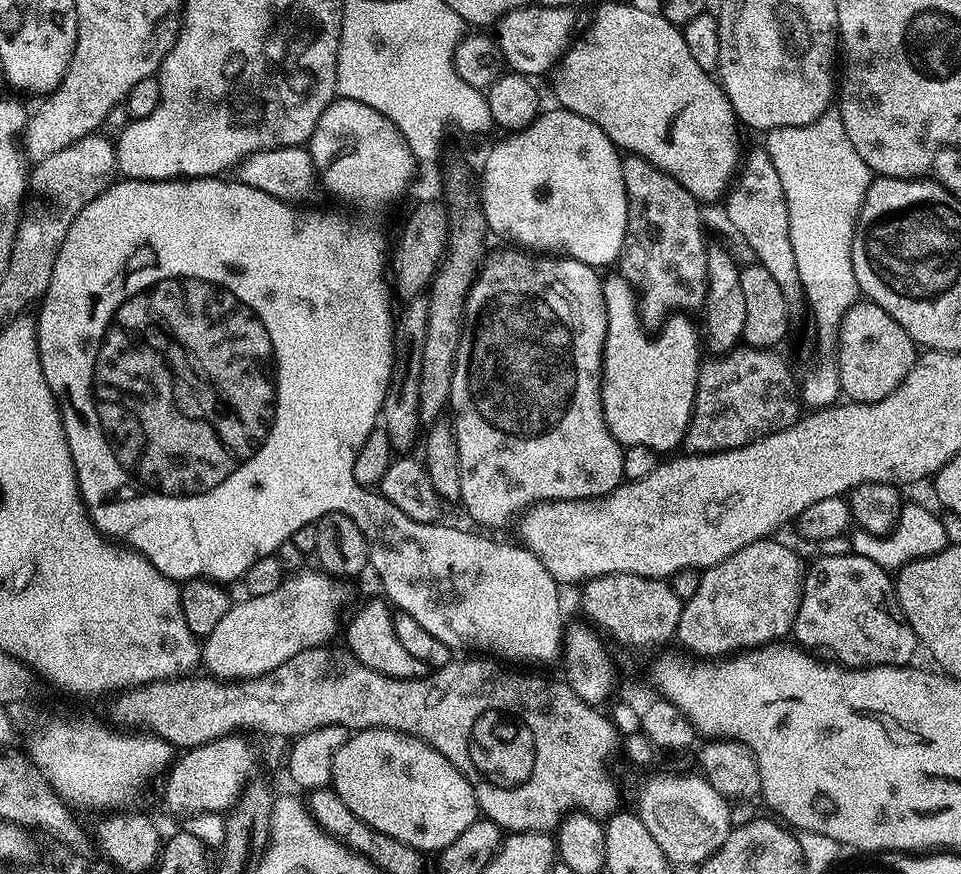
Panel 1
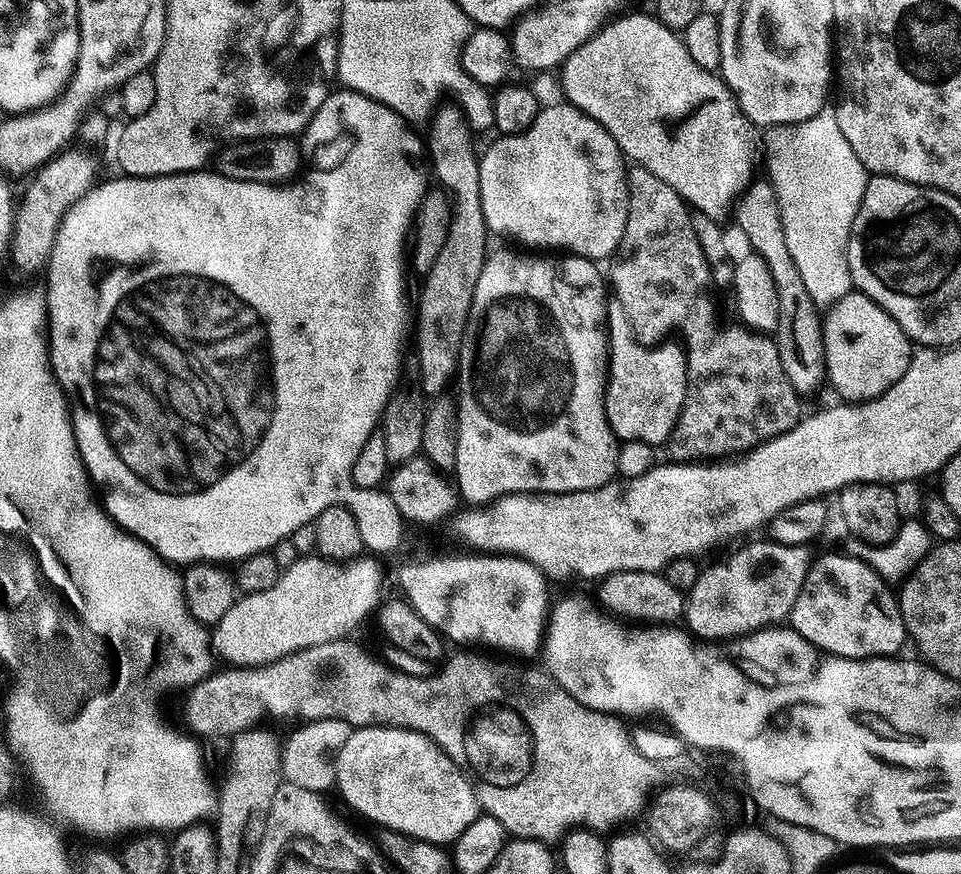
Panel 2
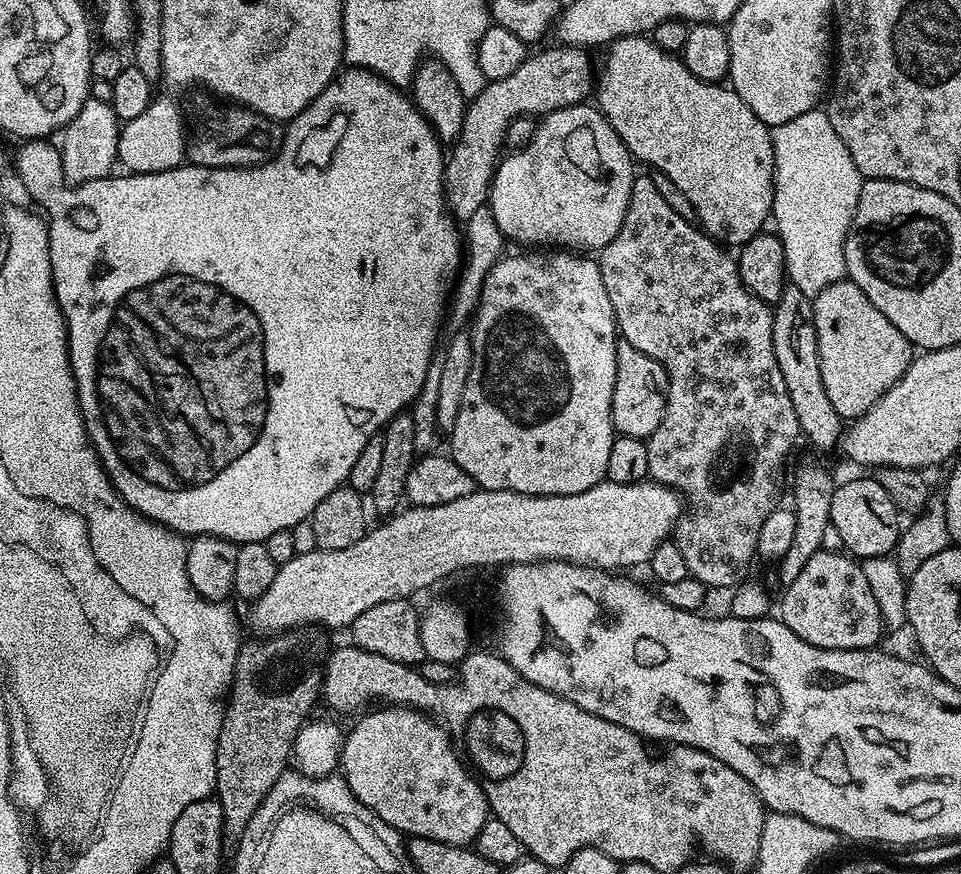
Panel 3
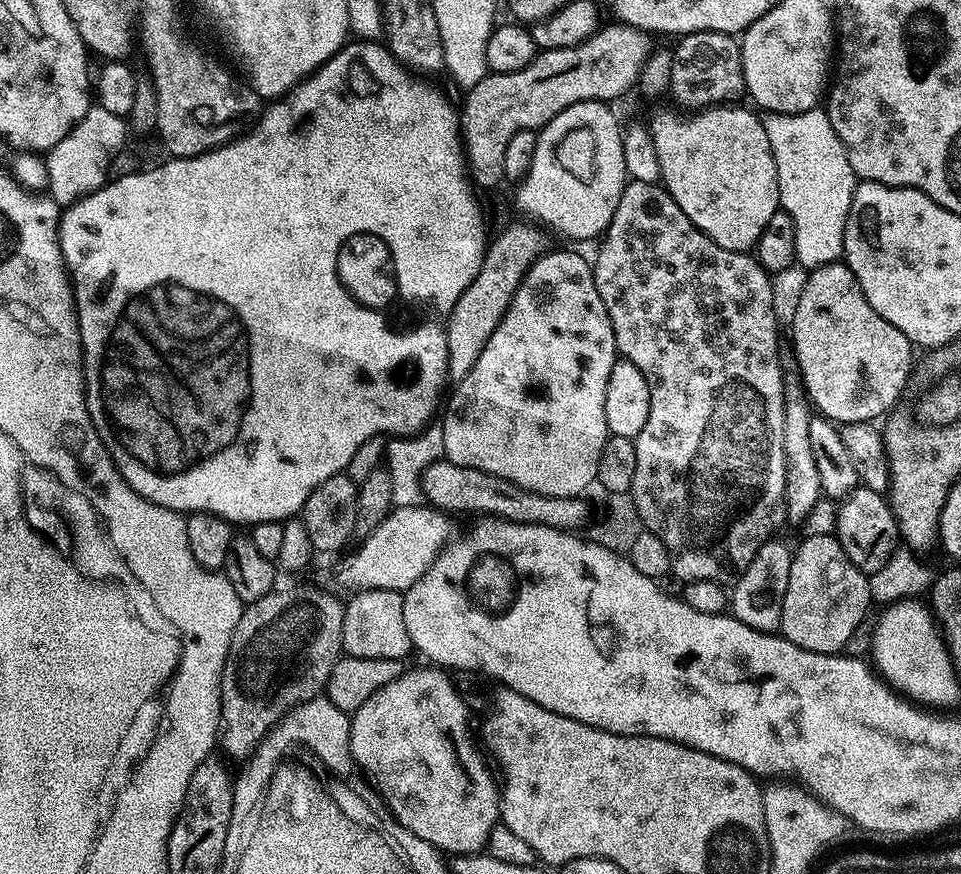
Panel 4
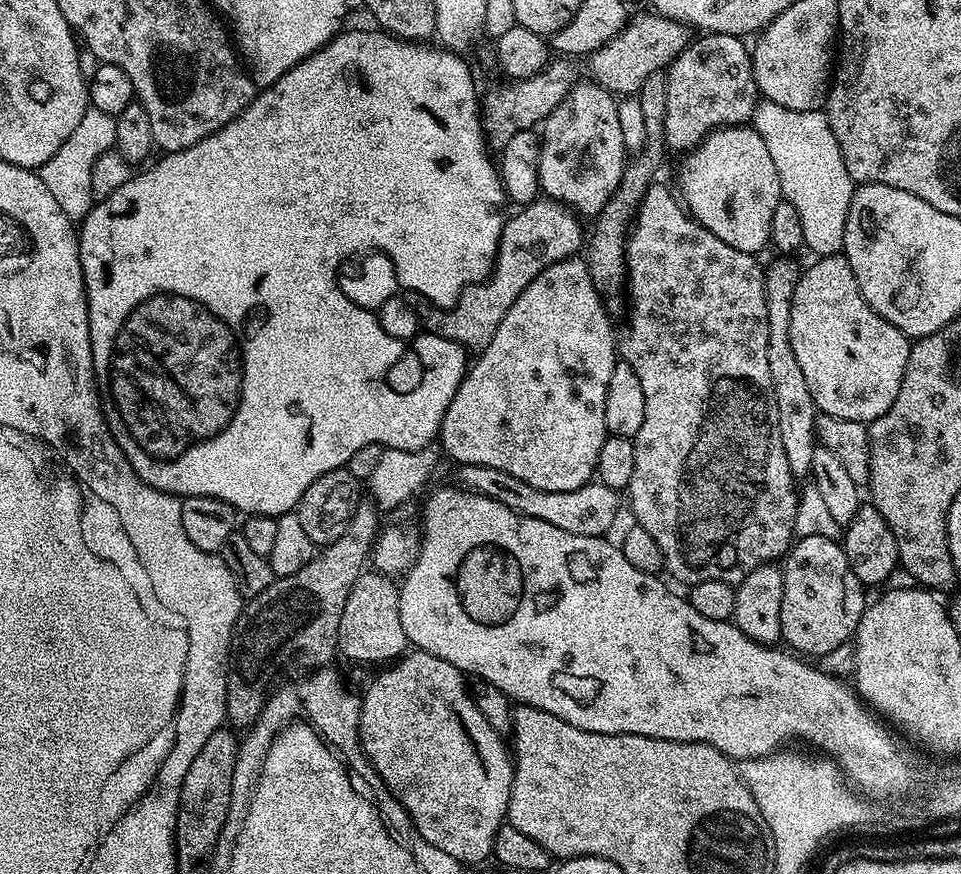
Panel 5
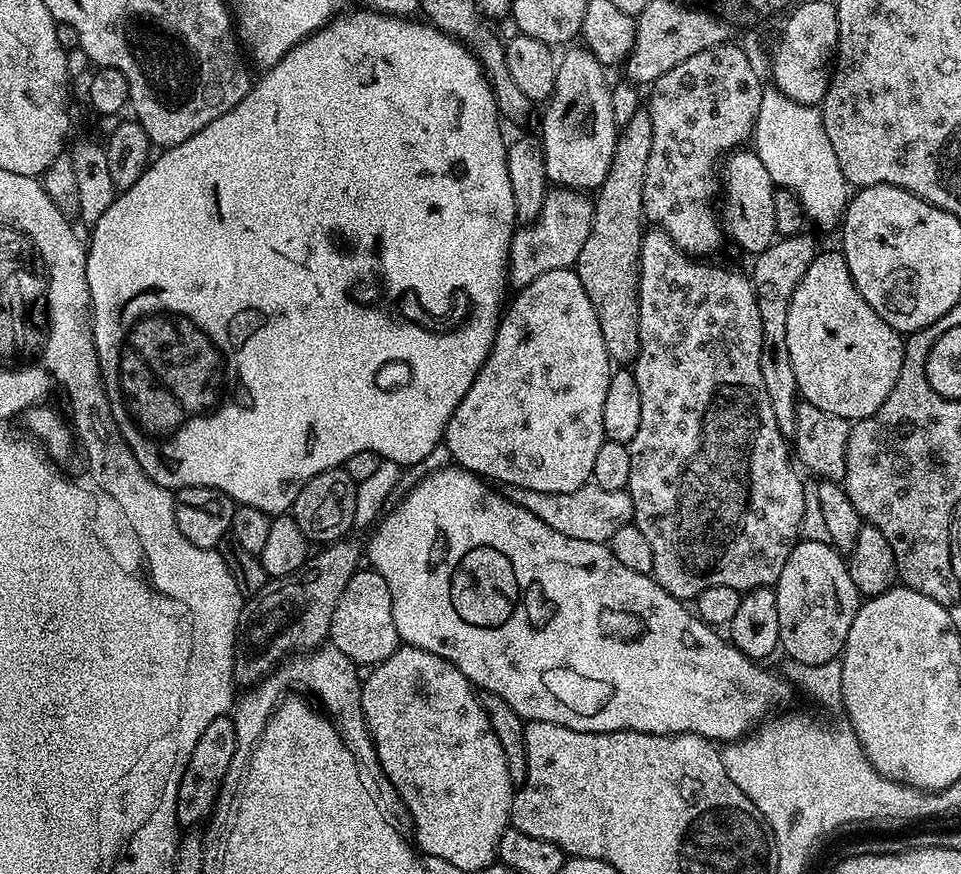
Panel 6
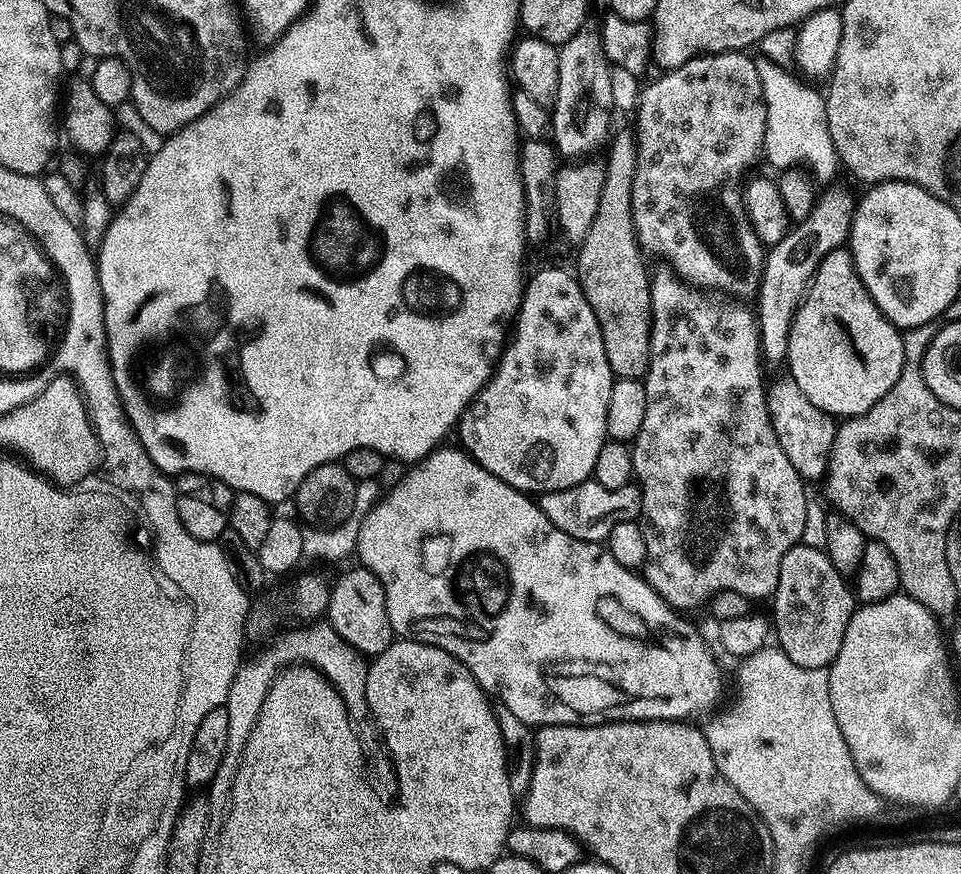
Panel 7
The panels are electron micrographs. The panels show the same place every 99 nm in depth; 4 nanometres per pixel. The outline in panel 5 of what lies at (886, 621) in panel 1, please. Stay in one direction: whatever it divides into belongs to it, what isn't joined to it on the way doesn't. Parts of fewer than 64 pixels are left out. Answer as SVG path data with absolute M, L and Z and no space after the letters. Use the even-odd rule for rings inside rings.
M802 537L793 543L782 567L784 585L780 634L783 643L793 653L821 658L851 641L866 607L866 588L854 570L850 570L843 547L830 538Z

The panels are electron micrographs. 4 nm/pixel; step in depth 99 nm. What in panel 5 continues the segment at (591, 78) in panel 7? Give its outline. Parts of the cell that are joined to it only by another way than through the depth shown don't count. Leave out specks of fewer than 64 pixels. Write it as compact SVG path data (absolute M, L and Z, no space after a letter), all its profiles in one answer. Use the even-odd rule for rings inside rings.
M573 83L572 89L564 96L547 120L542 124L542 143L540 145L540 186L545 197L559 200L575 210L581 217L595 218L614 194L624 173L626 153L622 129L618 127L617 97L607 92L601 84Z

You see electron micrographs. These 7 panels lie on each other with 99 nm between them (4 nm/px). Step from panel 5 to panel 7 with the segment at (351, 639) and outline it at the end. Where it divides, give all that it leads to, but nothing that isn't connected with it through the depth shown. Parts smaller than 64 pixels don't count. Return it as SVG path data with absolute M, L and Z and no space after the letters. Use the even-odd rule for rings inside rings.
M355 566L344 572L331 585L328 593L327 623L350 646L357 648L365 658L382 654L392 644L394 633L390 626L390 614L386 610L386 594L382 582L370 569Z

